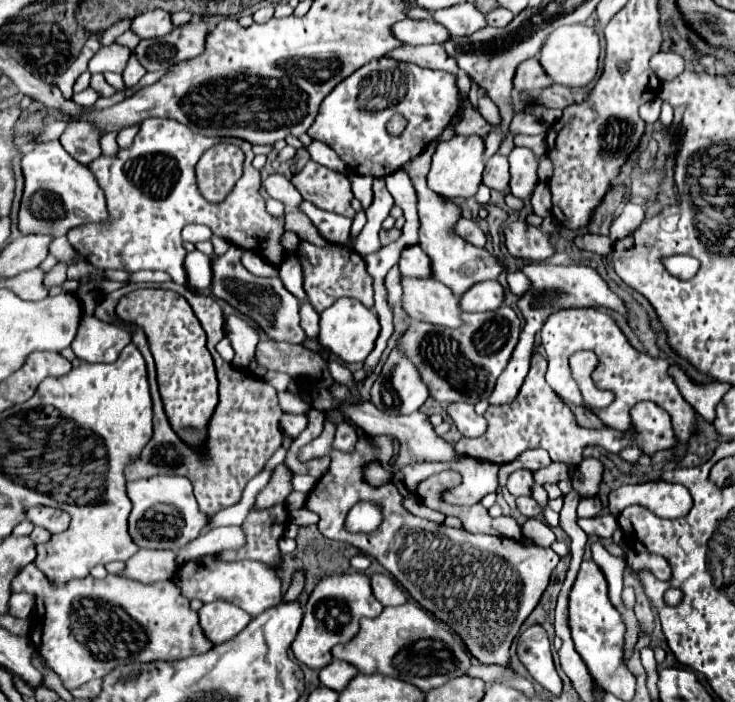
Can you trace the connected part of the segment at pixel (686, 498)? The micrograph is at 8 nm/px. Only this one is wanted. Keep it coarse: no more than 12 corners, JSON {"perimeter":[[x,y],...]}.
{"perimeter":[[667,482],[621,486],[611,514],[643,504],[661,518],[687,516],[685,486]]}

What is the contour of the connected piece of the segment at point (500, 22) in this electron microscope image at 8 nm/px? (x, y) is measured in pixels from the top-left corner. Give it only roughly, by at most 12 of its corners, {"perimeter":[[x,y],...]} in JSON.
{"perimeter":[[495,8],[485,16],[489,26],[503,28],[513,20],[505,8]]}

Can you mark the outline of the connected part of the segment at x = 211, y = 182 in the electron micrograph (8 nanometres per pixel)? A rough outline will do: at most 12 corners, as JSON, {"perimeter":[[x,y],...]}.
{"perimeter":[[227,142],[195,166],[197,188],[223,202],[242,173],[243,152]]}

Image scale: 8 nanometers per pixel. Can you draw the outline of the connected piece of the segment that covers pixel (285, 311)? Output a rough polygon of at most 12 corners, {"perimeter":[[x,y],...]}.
{"perimeter":[[243,248],[213,260],[211,292],[269,338],[299,344],[301,302],[251,276]]}

